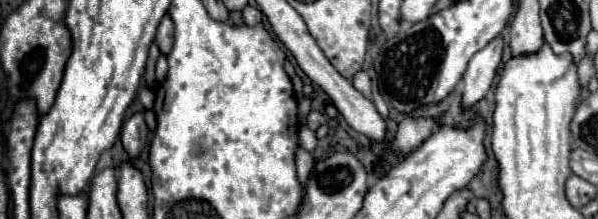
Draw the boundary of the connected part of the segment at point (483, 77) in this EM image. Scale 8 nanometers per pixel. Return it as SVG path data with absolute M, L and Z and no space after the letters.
M497 36L469 60L469 66L463 74L463 106L465 108L471 108L485 96L485 92L489 90L495 78L497 66L501 62L501 54L503 54L503 38Z

